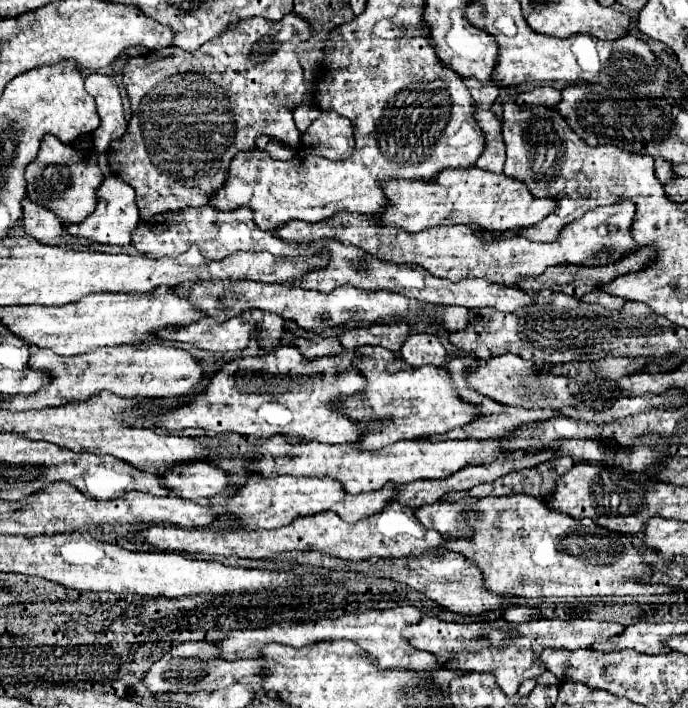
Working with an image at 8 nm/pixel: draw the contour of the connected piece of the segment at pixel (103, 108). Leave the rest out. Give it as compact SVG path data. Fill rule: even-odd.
M93 72L85 78L85 90L95 98L101 116L101 126L93 132L93 148L109 148L109 144L121 138L127 130L115 78Z

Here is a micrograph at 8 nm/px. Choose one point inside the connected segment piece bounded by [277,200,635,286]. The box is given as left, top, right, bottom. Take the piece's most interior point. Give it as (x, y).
(454, 252)

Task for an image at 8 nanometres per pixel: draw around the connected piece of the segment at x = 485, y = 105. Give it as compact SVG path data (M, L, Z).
M467 82L465 84L473 96L473 102L477 108L481 110L491 110L491 106L497 102L501 90L495 82L489 82L489 84L481 84L481 82Z

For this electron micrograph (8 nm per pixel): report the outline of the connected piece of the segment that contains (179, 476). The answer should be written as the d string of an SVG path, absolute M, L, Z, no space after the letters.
M209 462L199 464L183 464L179 468L167 468L161 474L163 484L175 496L185 500L203 500L221 494L221 488L229 484L229 476Z

